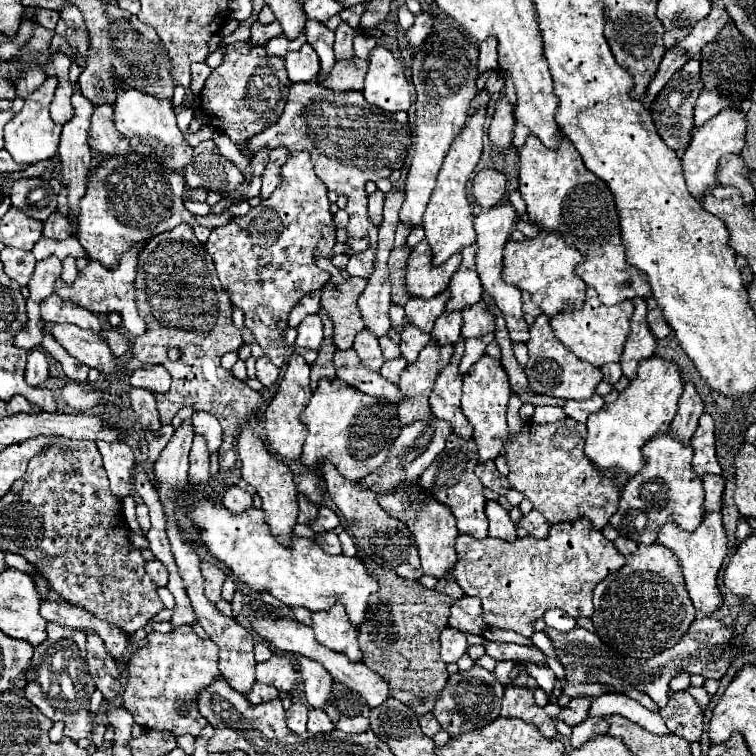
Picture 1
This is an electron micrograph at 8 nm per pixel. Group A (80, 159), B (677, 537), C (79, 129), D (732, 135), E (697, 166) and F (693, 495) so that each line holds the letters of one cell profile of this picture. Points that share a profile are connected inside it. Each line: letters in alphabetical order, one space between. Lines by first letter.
A C
B
D E
F

